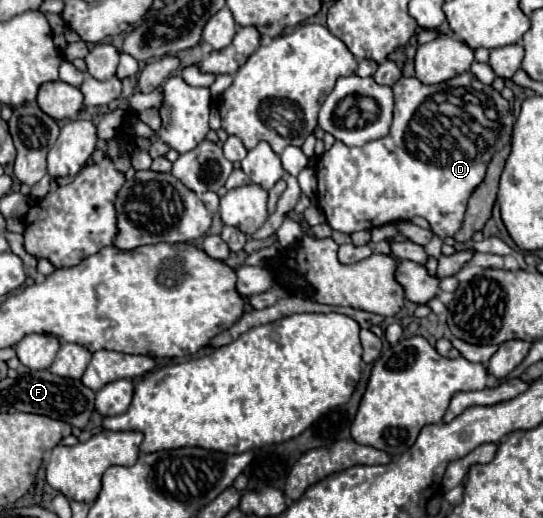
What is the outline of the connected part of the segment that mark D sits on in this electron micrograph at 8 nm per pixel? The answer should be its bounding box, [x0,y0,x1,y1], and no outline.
[314,71,514,237]

